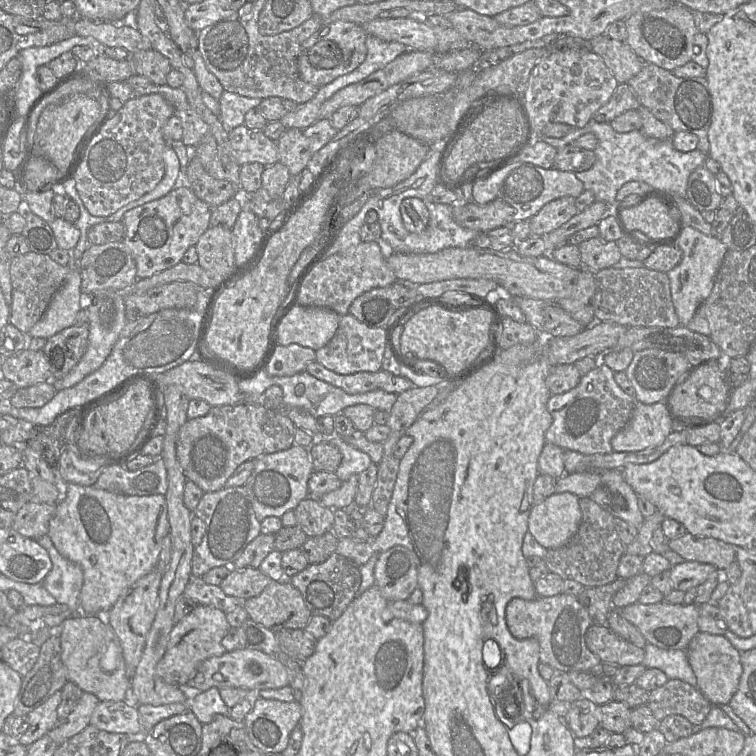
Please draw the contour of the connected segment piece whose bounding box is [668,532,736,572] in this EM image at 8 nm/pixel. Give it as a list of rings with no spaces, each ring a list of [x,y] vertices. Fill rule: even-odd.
[[[690,533],[668,541],[671,550],[685,561],[713,565],[723,572],[736,561],[735,545],[712,537],[695,536]]]

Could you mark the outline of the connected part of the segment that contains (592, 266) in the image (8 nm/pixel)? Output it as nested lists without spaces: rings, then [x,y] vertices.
[[[600,237],[582,242],[579,250],[583,268],[595,273],[612,267],[622,257],[616,242],[607,242]]]

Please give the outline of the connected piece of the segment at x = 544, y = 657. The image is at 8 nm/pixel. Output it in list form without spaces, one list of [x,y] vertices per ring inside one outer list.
[[[560,593],[551,597],[537,597],[534,600],[513,598],[506,606],[505,618],[513,637],[519,640],[538,640],[541,663],[548,664],[560,672],[580,671],[594,674],[597,681],[589,691],[588,697],[598,706],[613,700],[616,687],[610,677],[604,675],[603,662],[586,645],[585,633],[592,621],[576,596]]]

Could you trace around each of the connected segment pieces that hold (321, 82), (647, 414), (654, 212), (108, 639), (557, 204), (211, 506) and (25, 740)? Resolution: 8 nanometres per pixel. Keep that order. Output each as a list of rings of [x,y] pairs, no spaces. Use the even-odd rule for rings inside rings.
[[[336,21],[325,23],[320,30],[307,40],[298,56],[298,71],[302,80],[321,88],[336,78],[349,74],[366,59],[367,34],[362,25]]]
[[[635,401],[629,422],[611,440],[612,448],[615,452],[642,451],[661,444],[673,430],[674,422],[669,415],[668,405],[665,401],[654,404]]]
[[[655,198],[625,209],[622,219],[628,233],[638,236],[643,233],[652,244],[667,243],[676,236],[675,221],[665,206]]]
[[[102,616],[69,617],[59,626],[61,661],[66,670],[66,679],[76,684],[83,692],[95,695],[99,701],[122,701],[129,699],[131,679],[126,670],[120,640]]]
[[[566,196],[545,204],[529,219],[530,236],[544,237],[570,220],[577,213],[575,200]]]
[[[245,486],[224,487],[215,492],[204,493],[194,514],[206,524],[201,543],[194,546],[191,571],[201,577],[210,569],[234,563],[246,546],[261,533]]]
[[[55,692],[42,705],[27,714],[28,729],[17,737],[17,741],[29,747],[48,734],[58,723],[57,708],[61,702],[61,692]]]

